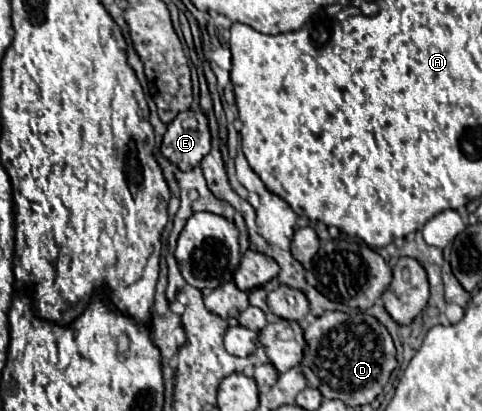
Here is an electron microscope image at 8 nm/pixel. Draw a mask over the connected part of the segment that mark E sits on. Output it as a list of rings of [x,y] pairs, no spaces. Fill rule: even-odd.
[[[193,110],[179,114],[167,126],[161,150],[167,160],[183,172],[199,166],[211,150],[211,136],[205,114]]]

